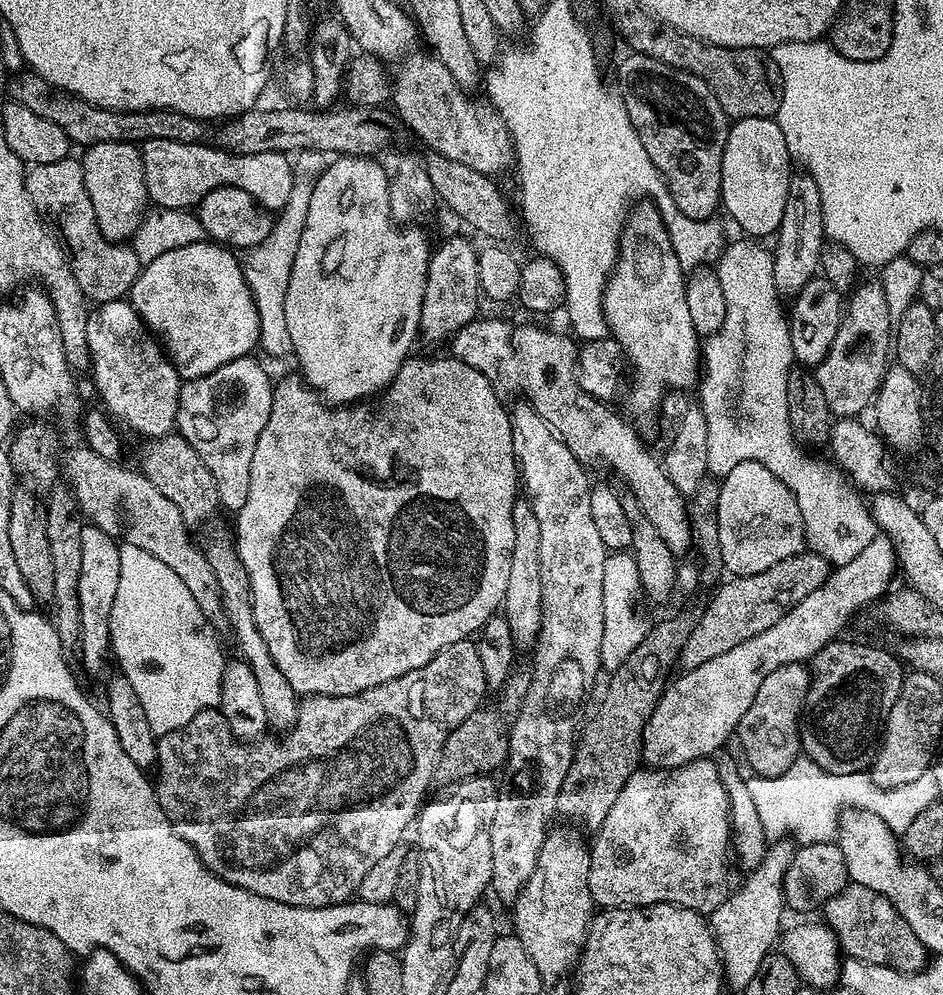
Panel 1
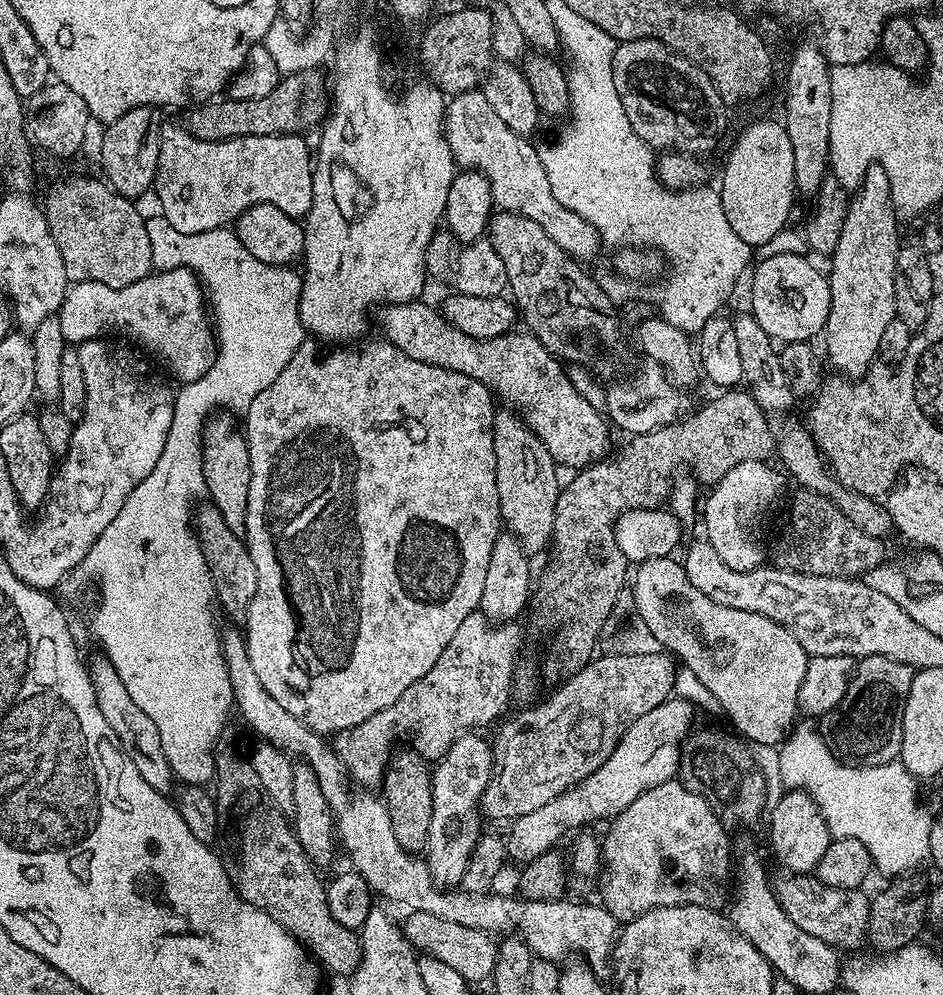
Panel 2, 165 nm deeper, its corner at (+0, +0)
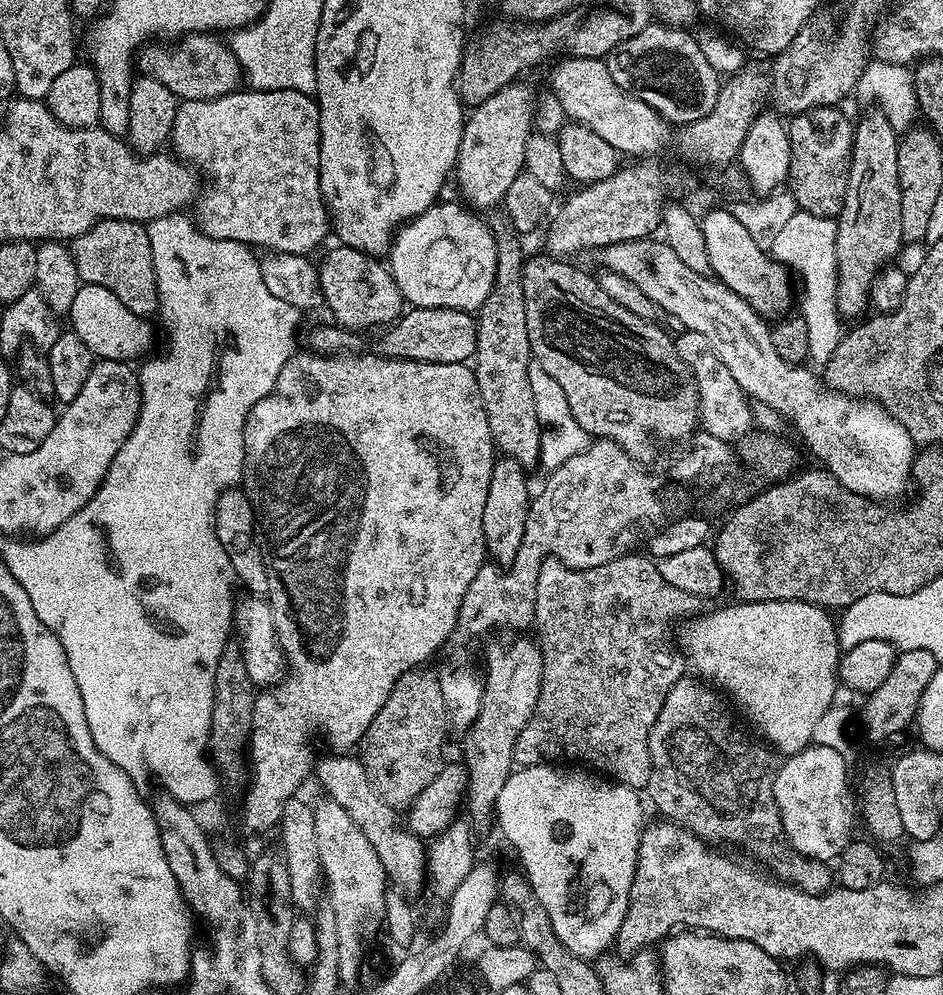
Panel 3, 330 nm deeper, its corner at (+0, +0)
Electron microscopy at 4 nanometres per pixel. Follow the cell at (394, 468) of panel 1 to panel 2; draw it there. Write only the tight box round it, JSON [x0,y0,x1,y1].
[242,338,502,738]

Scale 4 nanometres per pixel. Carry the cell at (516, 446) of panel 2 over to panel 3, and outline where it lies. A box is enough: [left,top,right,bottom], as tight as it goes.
[474,231,540,470]

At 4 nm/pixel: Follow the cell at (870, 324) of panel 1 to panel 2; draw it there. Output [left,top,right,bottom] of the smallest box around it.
[822,164,900,379]

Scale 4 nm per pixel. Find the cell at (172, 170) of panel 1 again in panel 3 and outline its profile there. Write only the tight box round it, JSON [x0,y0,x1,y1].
[170,90,330,257]

